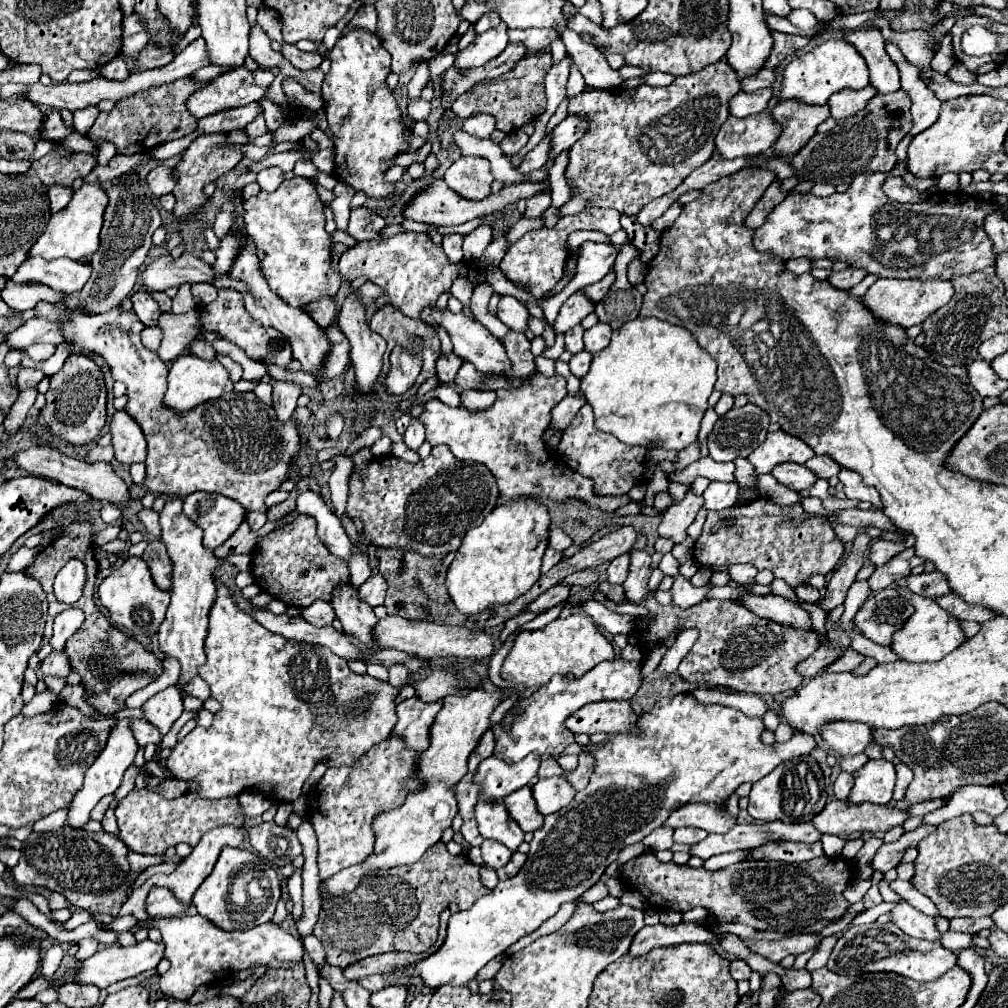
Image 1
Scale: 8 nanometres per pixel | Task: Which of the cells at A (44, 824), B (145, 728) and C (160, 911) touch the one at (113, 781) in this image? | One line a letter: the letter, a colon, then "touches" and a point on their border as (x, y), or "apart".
A: touches (67, 816)
B: touches (133, 733)
C: apart

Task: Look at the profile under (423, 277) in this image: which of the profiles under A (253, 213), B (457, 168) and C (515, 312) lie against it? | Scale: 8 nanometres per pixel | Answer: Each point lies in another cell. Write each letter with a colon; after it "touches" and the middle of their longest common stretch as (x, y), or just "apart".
A: touches (340, 275)
B: apart
C: apart

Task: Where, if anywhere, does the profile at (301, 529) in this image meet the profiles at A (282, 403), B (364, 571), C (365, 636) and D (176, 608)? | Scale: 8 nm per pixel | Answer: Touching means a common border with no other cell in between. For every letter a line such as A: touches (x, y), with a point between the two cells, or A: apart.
A: apart
B: touches (349, 572)
C: touches (335, 588)
D: touches (251, 562)

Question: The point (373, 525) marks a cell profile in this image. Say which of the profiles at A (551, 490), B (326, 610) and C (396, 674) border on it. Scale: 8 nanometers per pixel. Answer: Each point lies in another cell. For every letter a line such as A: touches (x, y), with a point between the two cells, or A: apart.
A: touches (472, 461)
B: apart
C: apart

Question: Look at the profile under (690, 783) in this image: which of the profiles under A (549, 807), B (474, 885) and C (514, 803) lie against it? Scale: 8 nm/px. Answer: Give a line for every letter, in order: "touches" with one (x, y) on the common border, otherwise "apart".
A: touches (563, 806)
B: touches (475, 902)
C: touches (541, 826)

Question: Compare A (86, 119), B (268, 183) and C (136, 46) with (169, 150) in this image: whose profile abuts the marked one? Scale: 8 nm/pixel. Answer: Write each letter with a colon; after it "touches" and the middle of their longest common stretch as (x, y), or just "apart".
A: apart
B: apart
C: apart

